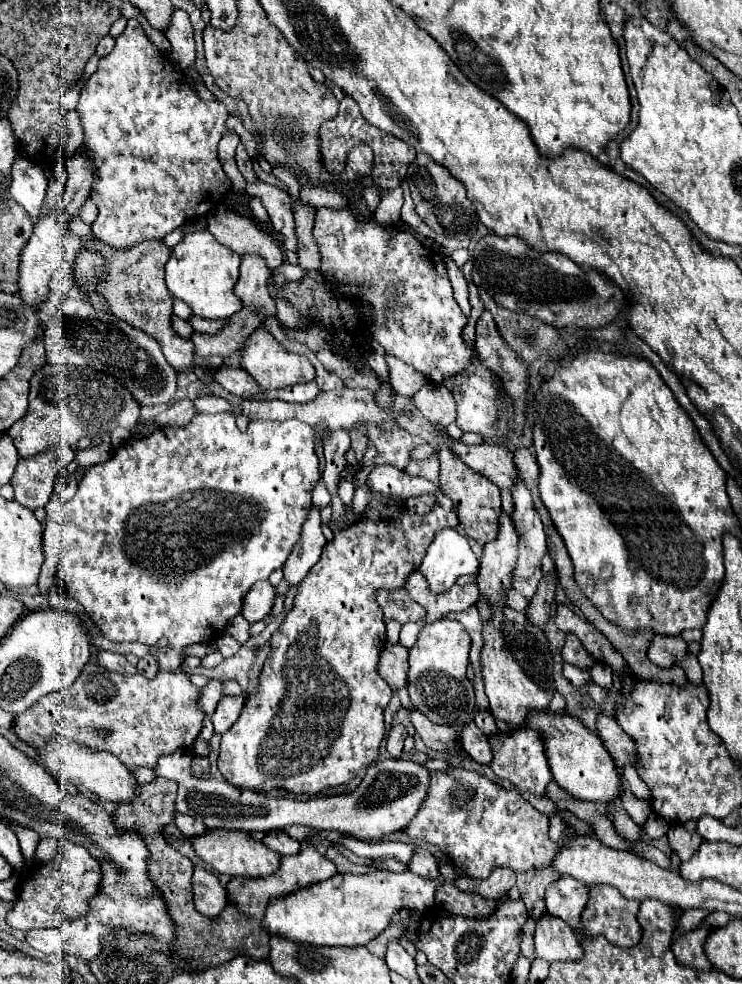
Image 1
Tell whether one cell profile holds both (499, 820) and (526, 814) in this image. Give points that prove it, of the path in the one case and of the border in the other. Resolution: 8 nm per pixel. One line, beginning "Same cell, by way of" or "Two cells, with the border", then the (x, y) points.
Same cell, by way of (517, 816)

